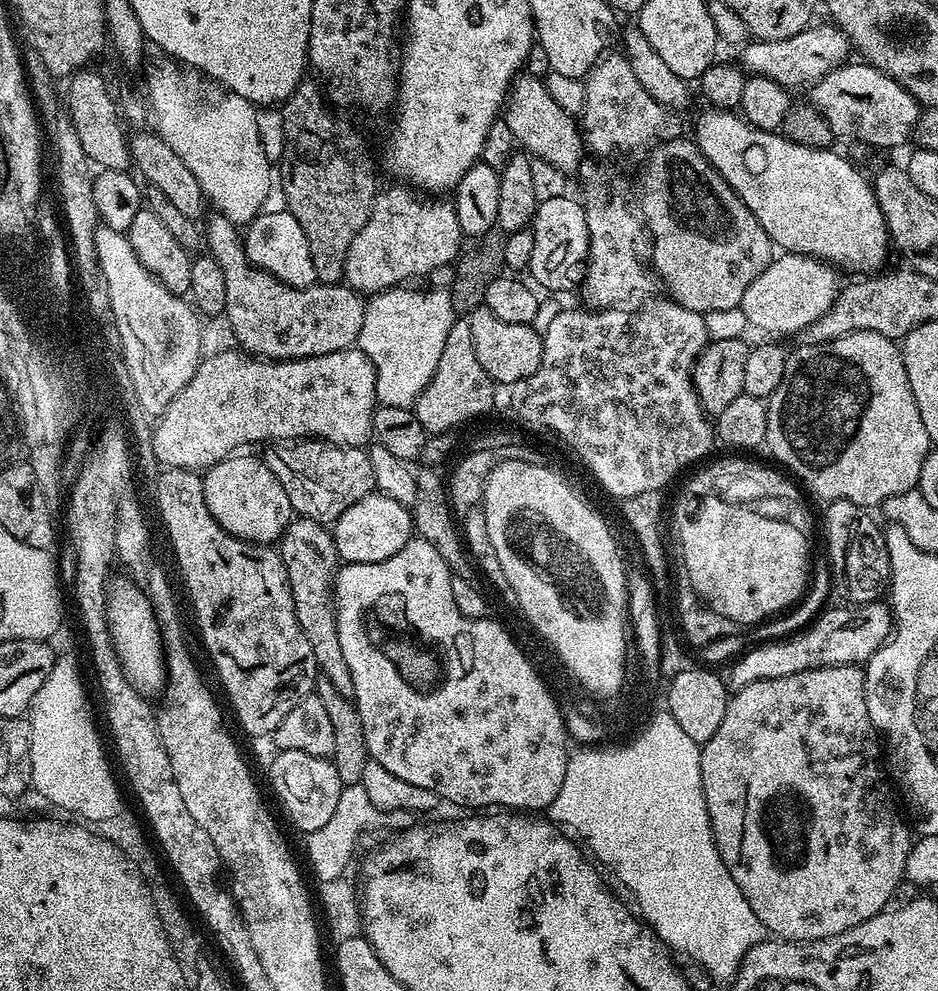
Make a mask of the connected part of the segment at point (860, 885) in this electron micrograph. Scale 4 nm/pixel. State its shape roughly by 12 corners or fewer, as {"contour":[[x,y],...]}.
{"contour":[[855,664],[739,689],[701,747],[762,926],[893,903],[914,836]]}

